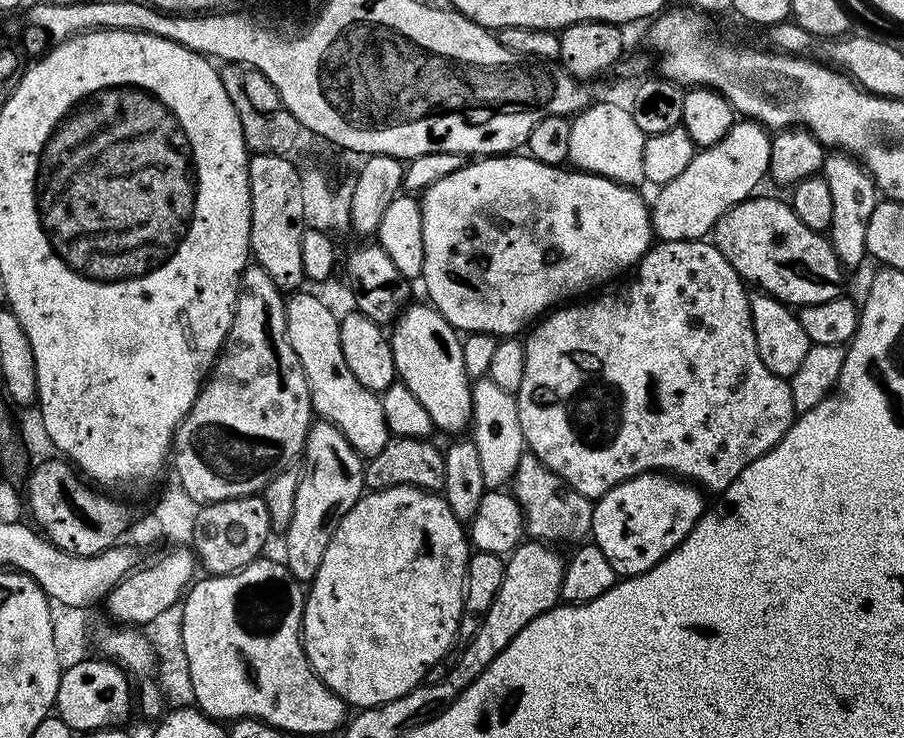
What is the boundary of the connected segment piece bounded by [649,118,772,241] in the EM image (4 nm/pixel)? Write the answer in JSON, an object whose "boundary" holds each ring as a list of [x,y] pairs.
{"boundary":[[[747,118],[736,121],[726,138],[712,147],[699,149],[690,165],[673,182],[659,187],[649,209],[653,235],[659,241],[707,237],[726,210],[757,191],[756,186],[769,173],[771,149],[771,135],[763,125]]]}

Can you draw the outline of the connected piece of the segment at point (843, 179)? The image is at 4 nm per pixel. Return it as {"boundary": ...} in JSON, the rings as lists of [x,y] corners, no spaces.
{"boundary":[[[839,150],[829,151],[825,155],[822,175],[830,186],[830,199],[834,201],[830,229],[832,249],[845,269],[852,270],[868,256],[866,226],[870,222],[870,214],[874,214],[878,203],[876,181],[855,156]]]}

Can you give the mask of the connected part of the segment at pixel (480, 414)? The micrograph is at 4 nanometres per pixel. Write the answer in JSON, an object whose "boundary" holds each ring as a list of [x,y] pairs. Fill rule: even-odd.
{"boundary":[[[481,378],[472,384],[472,419],[470,438],[478,446],[478,462],[482,465],[484,487],[500,490],[511,481],[518,468],[518,458],[526,451],[522,422],[518,422],[518,406],[513,393],[501,390],[492,380]]]}

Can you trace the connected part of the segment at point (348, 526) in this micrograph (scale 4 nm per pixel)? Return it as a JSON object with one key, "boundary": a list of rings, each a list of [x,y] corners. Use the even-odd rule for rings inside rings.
{"boundary":[[[394,486],[393,488],[383,488],[377,492],[371,490],[365,491],[357,504],[340,519],[340,524],[332,531],[330,546],[326,546],[326,554],[322,554],[322,566],[318,566],[318,574],[310,582],[310,587],[306,592],[306,599],[304,602],[304,630],[302,633],[304,638],[304,653],[308,656],[310,666],[316,671],[316,677],[318,677],[330,691],[342,697],[345,704],[356,710],[369,708],[370,706],[378,706],[382,702],[394,702],[394,698],[402,698],[402,694],[412,692],[416,688],[421,687],[421,685],[425,683],[429,670],[445,659],[443,656],[451,650],[452,643],[457,643],[460,630],[460,618],[464,615],[464,579],[466,579],[469,555],[470,537],[466,531],[465,525],[458,518],[454,518],[454,510],[450,510],[450,506],[444,501],[443,495],[434,492],[425,492],[423,488],[411,488],[410,486]]]}

